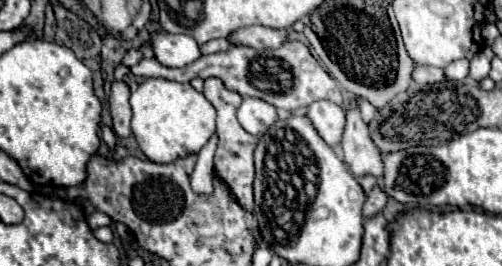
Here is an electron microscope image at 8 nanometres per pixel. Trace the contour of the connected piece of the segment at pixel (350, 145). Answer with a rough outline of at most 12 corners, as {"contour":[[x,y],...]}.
{"contour":[[356,107],[346,111],[346,165],[358,179],[382,175],[368,125]]}

